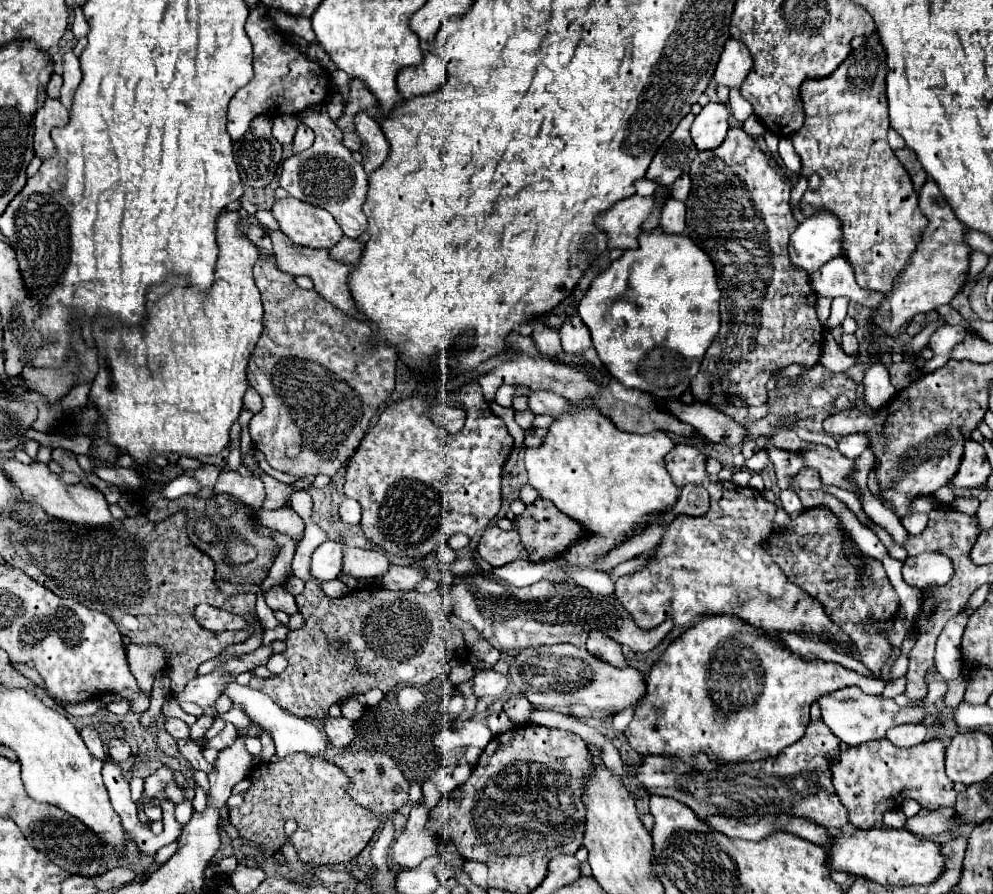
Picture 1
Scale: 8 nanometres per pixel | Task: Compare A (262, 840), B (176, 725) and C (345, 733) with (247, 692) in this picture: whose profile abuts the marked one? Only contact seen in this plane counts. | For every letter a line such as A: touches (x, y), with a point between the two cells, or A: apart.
A: touches (304, 754)
B: apart
C: touches (329, 740)

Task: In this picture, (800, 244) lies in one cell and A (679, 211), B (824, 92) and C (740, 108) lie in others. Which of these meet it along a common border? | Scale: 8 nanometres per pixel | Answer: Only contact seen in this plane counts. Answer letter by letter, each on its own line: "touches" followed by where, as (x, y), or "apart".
A: apart
B: touches (838, 222)
C: apart

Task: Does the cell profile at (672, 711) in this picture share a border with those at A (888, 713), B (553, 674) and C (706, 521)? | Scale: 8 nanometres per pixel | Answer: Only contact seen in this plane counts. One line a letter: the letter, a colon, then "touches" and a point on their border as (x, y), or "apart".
A: touches (849, 686)
B: touches (644, 691)
C: touches (726, 614)

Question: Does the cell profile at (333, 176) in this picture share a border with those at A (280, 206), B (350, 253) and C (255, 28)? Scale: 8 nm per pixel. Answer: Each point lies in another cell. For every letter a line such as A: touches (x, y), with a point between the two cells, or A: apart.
A: touches (322, 208)
B: touches (350, 237)
C: touches (311, 107)

